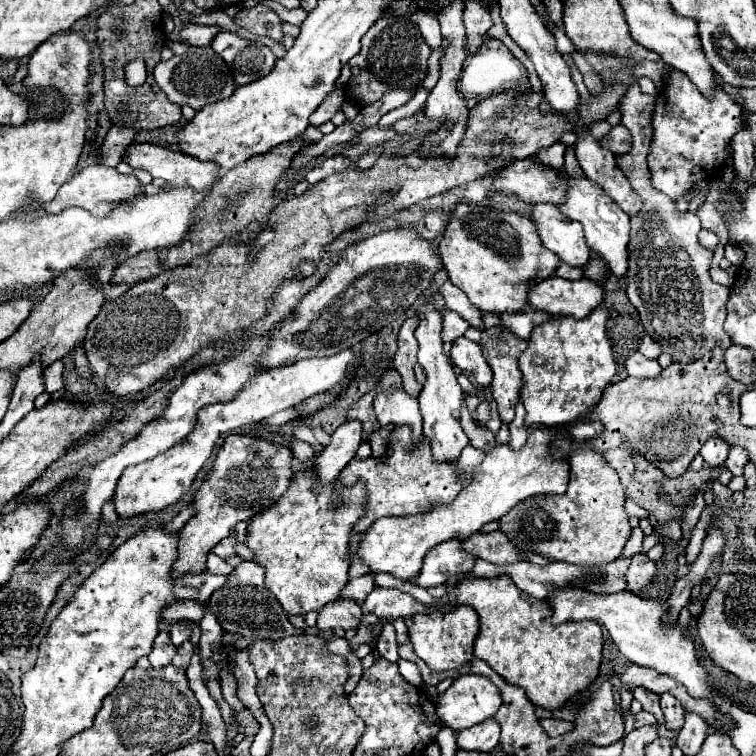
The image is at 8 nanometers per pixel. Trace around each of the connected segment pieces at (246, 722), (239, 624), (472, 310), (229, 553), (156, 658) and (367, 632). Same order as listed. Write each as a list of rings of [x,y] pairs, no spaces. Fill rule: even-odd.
[[[244,709],[242,713],[236,713],[234,721],[238,725],[238,733],[242,735],[256,735],[260,729],[260,723],[254,719],[254,715],[248,709]]]
[[[242,561],[226,579],[226,583],[212,593],[208,609],[218,615],[218,621],[222,623],[224,631],[230,633],[242,633],[250,639],[282,639],[286,635],[302,633],[302,629],[294,627],[278,599],[266,589],[264,585],[264,567],[260,567],[256,561]]]
[[[446,281],[438,293],[442,295],[442,301],[444,301],[444,307],[450,309],[450,311],[456,311],[462,319],[466,319],[470,325],[482,329],[482,319],[480,319],[480,311],[466,299],[466,295],[456,289],[450,281]]]
[[[230,535],[230,537],[222,539],[222,541],[212,549],[212,553],[216,553],[218,557],[224,557],[224,559],[226,559],[226,557],[234,557],[234,555],[236,555],[236,551],[234,551],[236,543],[238,543],[236,535]]]
[[[160,631],[154,645],[152,645],[148,659],[150,659],[152,667],[158,669],[158,667],[170,665],[170,661],[174,659],[174,653],[176,653],[176,647],[170,643],[170,635],[166,631]]]
[[[362,625],[362,627],[358,627],[358,631],[356,631],[356,635],[352,637],[352,641],[350,641],[350,647],[354,649],[356,645],[360,645],[360,643],[376,643],[378,641],[378,635],[372,631],[372,625]]]

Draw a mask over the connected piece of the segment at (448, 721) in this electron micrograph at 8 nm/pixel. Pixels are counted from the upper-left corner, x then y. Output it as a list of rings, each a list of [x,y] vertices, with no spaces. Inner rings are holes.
[[[460,675],[458,679],[454,679],[454,683],[448,687],[446,693],[438,695],[438,699],[436,699],[436,715],[440,717],[440,721],[446,727],[450,727],[450,729],[454,729],[458,733],[458,731],[468,729],[468,727],[472,727],[476,723],[482,723],[484,719],[494,717],[500,705],[502,705],[500,691],[488,677]]]

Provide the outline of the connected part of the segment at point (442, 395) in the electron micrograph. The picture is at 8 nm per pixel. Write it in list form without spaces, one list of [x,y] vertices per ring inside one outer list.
[[[432,295],[424,297],[424,303],[418,307],[416,317],[418,317],[416,339],[418,339],[418,345],[420,345],[418,363],[422,365],[422,369],[426,371],[426,377],[428,377],[426,383],[424,383],[424,389],[418,397],[422,419],[424,419],[424,435],[430,437],[430,441],[432,441],[432,451],[434,451],[436,461],[458,459],[462,449],[468,445],[468,437],[464,435],[460,421],[454,417],[454,411],[460,411],[460,407],[464,403],[464,391],[458,383],[458,377],[454,373],[450,359],[442,351],[442,337],[440,337],[440,333],[442,333],[442,313],[434,307]]]

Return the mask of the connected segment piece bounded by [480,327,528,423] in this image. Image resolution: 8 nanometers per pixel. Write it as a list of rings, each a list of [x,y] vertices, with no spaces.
[[[490,327],[490,329],[484,329],[482,331],[482,341],[480,341],[480,347],[484,351],[484,357],[494,373],[494,379],[492,379],[492,385],[490,385],[490,391],[492,391],[492,397],[498,405],[498,413],[500,413],[500,419],[502,423],[510,423],[514,419],[514,407],[516,403],[520,401],[520,391],[522,391],[522,371],[518,367],[518,357],[520,353],[526,349],[526,341],[524,339],[518,339],[510,329],[506,327]]]

